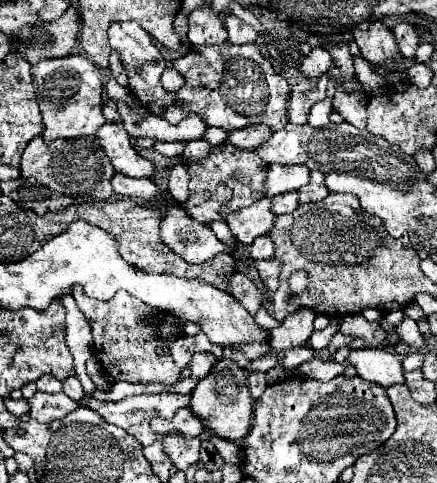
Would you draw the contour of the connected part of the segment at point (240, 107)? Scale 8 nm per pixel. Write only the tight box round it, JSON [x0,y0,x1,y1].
[109,21,289,133]

